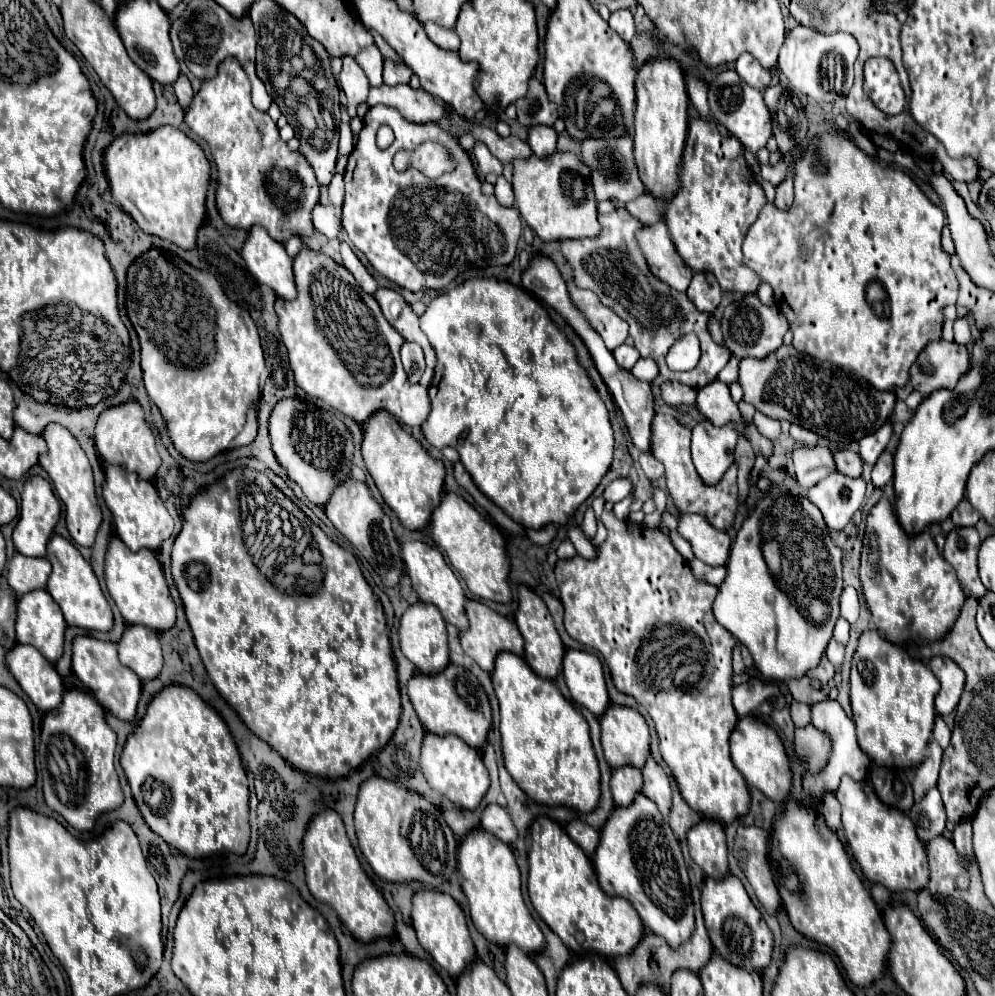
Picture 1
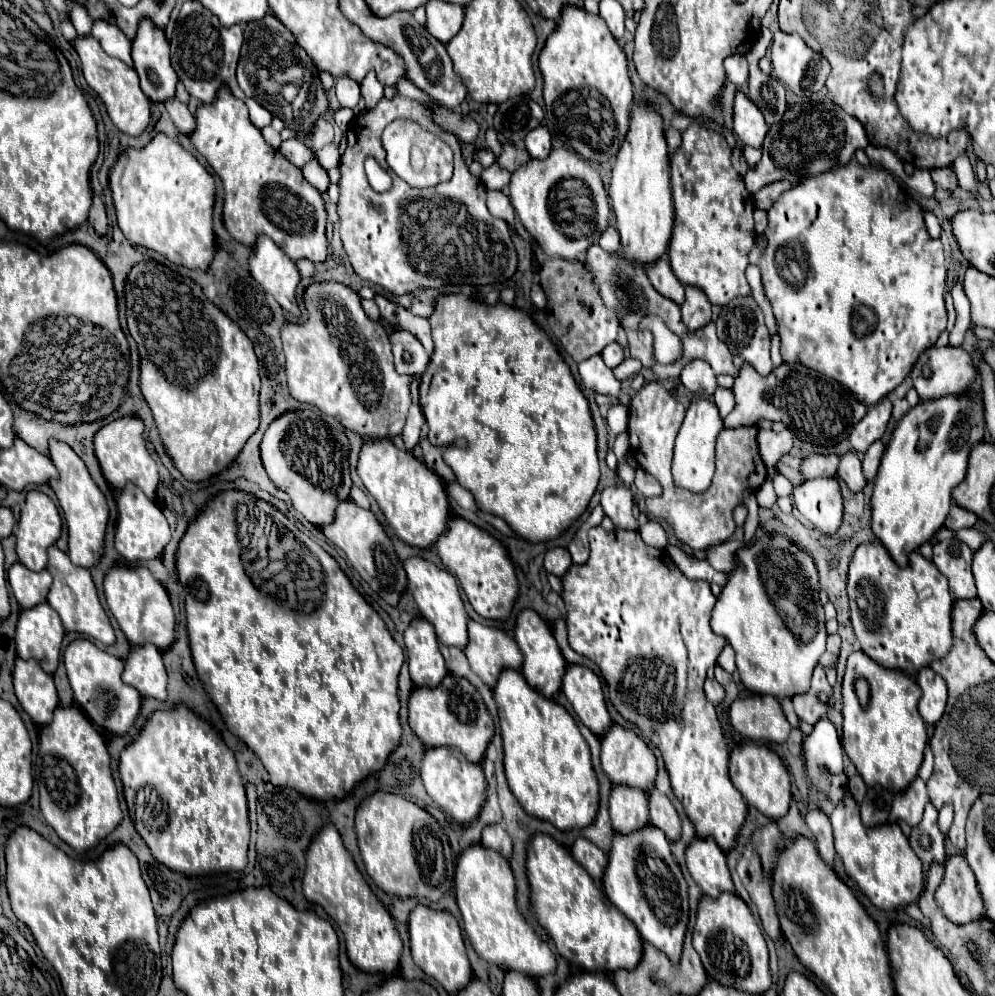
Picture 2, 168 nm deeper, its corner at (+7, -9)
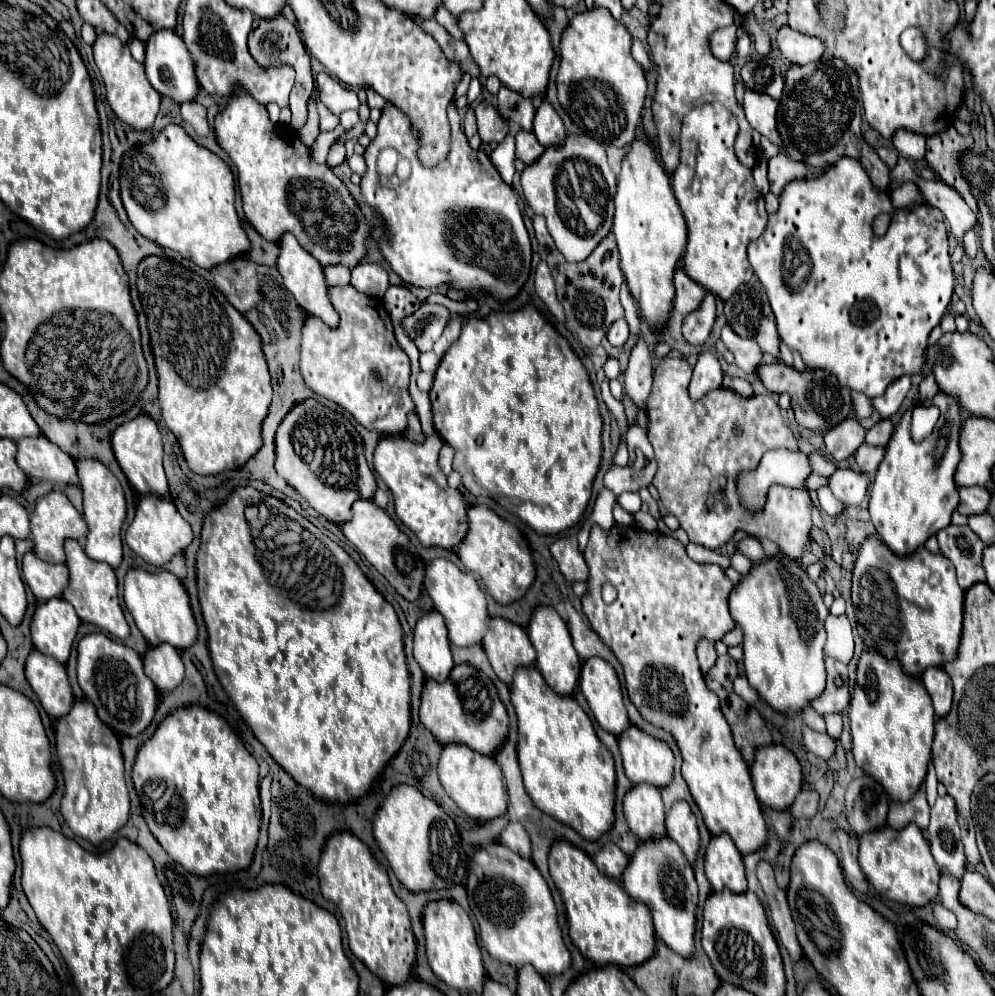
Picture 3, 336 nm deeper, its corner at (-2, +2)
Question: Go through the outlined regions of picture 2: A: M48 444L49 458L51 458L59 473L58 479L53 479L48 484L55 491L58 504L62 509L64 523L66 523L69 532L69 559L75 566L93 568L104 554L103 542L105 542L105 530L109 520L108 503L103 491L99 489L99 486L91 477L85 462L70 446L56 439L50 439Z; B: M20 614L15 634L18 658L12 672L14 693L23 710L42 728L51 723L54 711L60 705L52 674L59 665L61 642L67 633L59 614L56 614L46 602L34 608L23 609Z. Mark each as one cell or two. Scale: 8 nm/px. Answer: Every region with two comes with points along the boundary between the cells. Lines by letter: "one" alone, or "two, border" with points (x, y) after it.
A: one
B: two, border (18, 658), (33, 660), (44, 671), (51, 674)

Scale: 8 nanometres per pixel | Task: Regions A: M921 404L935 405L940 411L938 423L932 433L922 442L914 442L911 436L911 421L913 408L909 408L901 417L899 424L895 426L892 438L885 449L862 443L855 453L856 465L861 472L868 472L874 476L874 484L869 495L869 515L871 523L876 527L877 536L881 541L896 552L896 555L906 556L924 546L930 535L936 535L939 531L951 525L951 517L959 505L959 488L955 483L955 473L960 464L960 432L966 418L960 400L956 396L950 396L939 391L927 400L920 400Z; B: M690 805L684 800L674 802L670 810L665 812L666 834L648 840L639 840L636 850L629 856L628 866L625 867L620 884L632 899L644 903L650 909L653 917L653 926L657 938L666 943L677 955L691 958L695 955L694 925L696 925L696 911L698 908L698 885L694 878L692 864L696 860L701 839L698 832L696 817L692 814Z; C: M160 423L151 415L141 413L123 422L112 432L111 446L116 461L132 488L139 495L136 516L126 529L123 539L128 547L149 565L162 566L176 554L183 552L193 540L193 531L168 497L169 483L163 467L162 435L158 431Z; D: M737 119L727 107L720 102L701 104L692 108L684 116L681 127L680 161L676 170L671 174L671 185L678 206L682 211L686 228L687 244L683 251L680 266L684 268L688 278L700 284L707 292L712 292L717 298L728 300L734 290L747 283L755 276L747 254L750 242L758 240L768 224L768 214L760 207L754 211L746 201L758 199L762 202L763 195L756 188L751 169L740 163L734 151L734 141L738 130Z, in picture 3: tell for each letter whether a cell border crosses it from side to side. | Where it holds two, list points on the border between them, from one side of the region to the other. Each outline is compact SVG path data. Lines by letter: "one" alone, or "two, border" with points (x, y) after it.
A: two, border (884, 449), (882, 459), (873, 475)
B: two, border (666, 834), (677, 844), (684, 857), (691, 864)
C: two, border (139, 495), (154, 492), (157, 495), (167, 497)
D: one

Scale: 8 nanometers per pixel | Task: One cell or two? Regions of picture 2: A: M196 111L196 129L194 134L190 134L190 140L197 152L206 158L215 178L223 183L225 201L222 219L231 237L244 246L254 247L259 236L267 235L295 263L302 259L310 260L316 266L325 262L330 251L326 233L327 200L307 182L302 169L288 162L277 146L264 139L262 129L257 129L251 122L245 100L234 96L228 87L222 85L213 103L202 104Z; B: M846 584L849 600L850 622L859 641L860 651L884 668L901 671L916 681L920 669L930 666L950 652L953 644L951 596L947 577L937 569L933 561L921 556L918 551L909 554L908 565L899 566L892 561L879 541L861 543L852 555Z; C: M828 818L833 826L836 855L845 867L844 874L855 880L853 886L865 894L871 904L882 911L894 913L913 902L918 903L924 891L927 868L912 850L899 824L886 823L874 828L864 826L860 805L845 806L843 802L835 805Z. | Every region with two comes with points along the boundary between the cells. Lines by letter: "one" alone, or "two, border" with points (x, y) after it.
A: one
B: one
C: one

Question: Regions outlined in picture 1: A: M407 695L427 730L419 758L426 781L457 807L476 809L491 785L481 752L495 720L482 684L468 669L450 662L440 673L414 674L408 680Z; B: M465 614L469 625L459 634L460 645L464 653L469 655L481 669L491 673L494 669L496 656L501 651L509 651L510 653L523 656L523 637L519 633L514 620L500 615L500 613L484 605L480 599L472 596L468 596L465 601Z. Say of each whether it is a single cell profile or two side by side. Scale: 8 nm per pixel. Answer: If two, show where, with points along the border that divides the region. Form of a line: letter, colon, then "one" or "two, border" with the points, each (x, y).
A: two, border (427, 732), (440, 735), (454, 734), (468, 745), (481, 751)
B: one

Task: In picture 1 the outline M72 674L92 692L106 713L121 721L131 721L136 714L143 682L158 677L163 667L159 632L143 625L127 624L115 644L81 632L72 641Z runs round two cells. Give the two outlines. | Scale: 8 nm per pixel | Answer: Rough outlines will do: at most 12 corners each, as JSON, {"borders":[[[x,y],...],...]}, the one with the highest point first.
{"borders":[[[127,624],[115,649],[142,682],[163,667],[159,632]],[[81,632],[72,674],[106,713],[136,714],[143,687],[111,641]]]}

